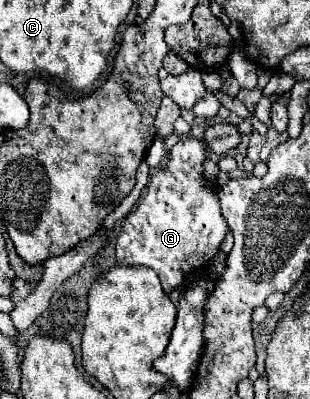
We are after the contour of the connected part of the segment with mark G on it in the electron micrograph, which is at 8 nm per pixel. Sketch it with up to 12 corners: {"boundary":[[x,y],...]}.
{"boundary":[[188,138],[124,218],[118,262],[168,294],[228,232]]}

